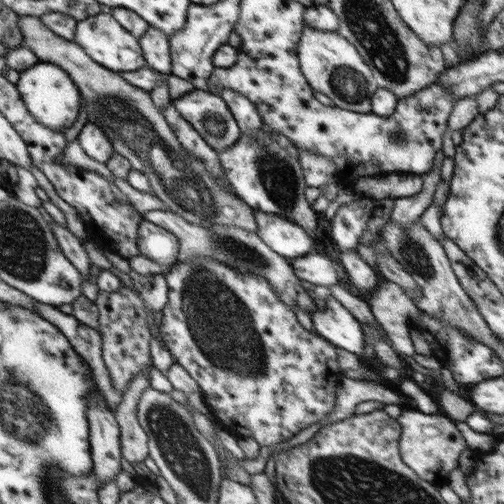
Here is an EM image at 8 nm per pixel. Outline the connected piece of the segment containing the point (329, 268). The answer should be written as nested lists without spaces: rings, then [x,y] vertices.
[[[318,252],[291,259],[291,266],[299,279],[323,287],[338,284],[338,273],[333,264],[332,260]]]

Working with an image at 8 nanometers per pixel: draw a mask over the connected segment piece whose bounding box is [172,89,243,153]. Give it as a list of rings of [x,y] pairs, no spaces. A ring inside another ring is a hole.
[[[194,90],[172,100],[178,113],[217,153],[238,144],[242,130],[226,101],[209,91]]]

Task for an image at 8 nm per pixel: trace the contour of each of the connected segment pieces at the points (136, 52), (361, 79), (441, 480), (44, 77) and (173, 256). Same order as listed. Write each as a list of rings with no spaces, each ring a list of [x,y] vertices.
[[[98,14],[84,20],[78,21],[75,40],[81,45],[98,64],[105,65],[107,69],[114,72],[132,72],[142,68],[144,64],[144,53],[140,50],[138,40],[133,33],[126,30],[111,14]]]
[[[305,26],[300,35],[297,55],[302,75],[313,90],[326,95],[337,108],[372,114],[371,99],[379,87],[371,68],[349,40],[337,31],[324,32]]]
[[[416,408],[404,409],[397,421],[401,426],[399,451],[404,464],[407,464],[422,480],[430,484],[437,487],[449,484],[450,472],[459,466],[460,455],[468,448],[456,423],[443,413],[428,414]]]
[[[39,61],[20,73],[16,86],[21,92],[26,109],[42,125],[60,132],[70,129],[78,120],[81,112],[81,92],[74,85],[70,74],[60,65]]]
[[[146,221],[142,224],[142,254],[166,270],[178,260],[180,241],[170,230]]]

